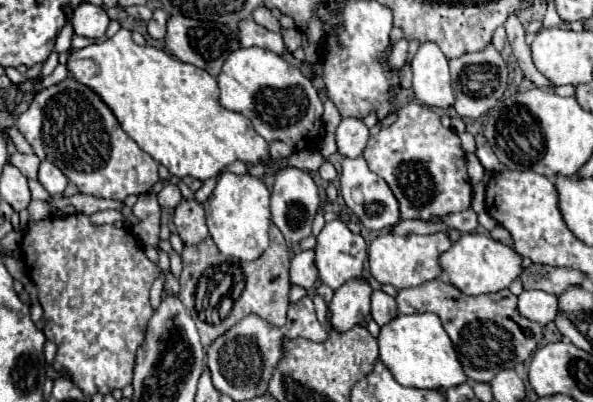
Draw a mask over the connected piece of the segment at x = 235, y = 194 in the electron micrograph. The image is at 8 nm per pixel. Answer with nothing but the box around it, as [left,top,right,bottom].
[203,172,271,262]

